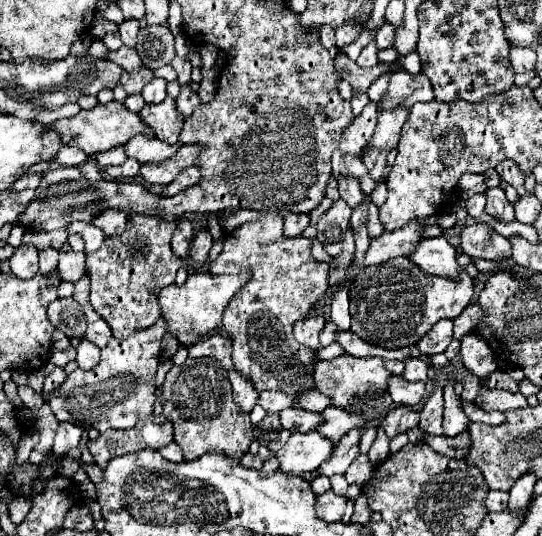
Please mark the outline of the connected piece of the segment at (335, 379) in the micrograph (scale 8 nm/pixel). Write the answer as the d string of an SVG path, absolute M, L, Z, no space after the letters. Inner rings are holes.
M341 355L331 361L319 361L315 367L315 379L317 389L333 399L333 405L337 407L357 407L369 421L383 417L393 401L387 393L387 379L391 373L385 369L381 357L353 357L353 355Z

